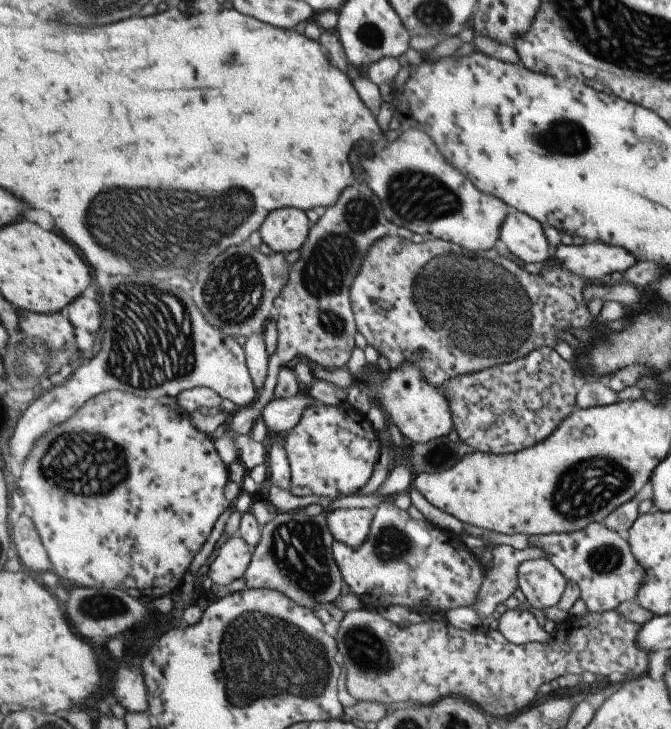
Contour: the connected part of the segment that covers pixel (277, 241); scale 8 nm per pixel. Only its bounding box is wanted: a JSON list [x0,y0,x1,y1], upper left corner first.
[259,208,310,254]

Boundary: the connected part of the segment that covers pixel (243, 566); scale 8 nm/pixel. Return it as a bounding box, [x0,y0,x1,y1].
[207,535,254,586]

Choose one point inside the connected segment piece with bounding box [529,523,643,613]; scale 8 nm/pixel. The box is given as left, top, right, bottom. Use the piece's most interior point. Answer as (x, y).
(599, 560)

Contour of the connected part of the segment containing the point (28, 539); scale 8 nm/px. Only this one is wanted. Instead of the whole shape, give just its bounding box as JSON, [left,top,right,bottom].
[12,516,51,572]

